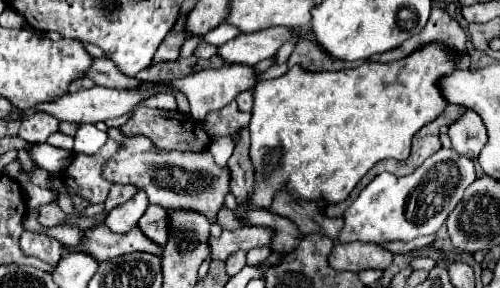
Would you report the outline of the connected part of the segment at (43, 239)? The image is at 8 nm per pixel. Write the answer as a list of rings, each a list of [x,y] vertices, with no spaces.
[[[25,230],[21,234],[21,250],[29,256],[37,256],[49,264],[57,264],[63,254],[63,244],[47,234],[37,234]]]

